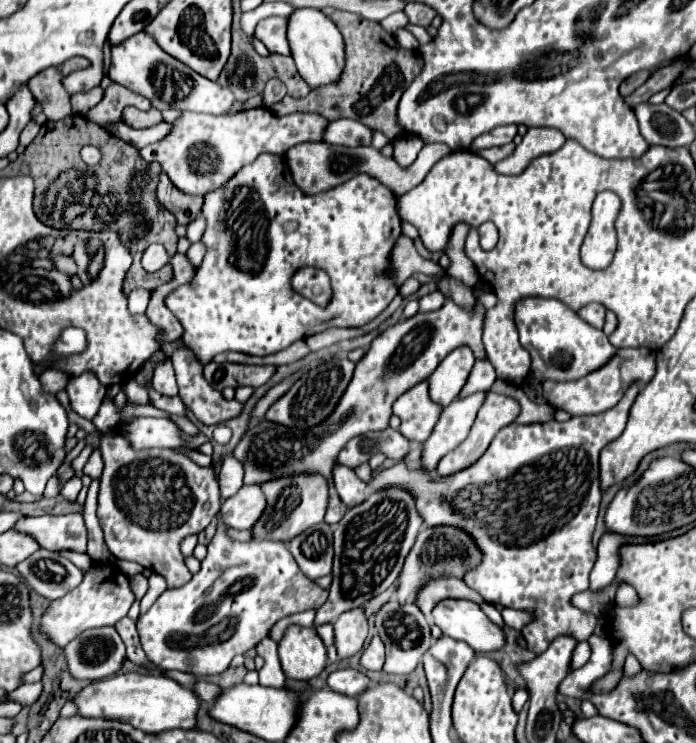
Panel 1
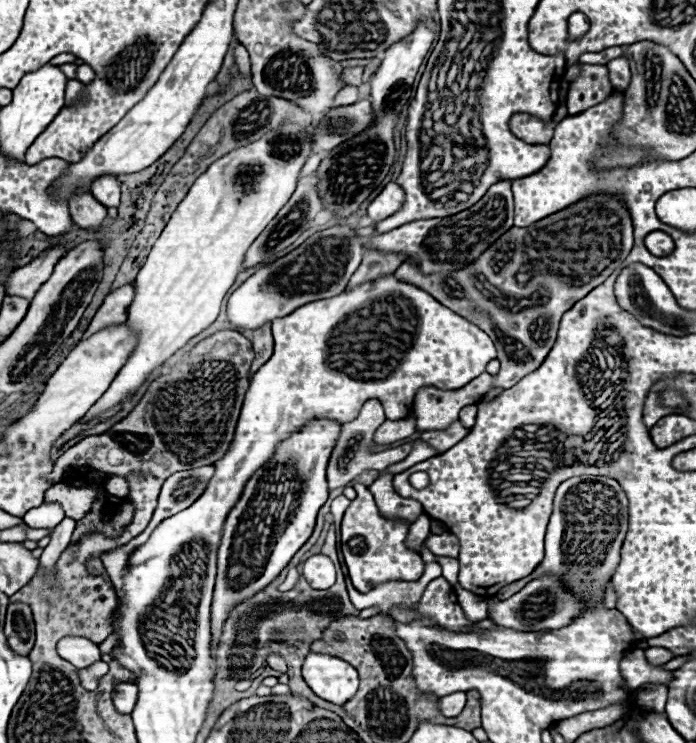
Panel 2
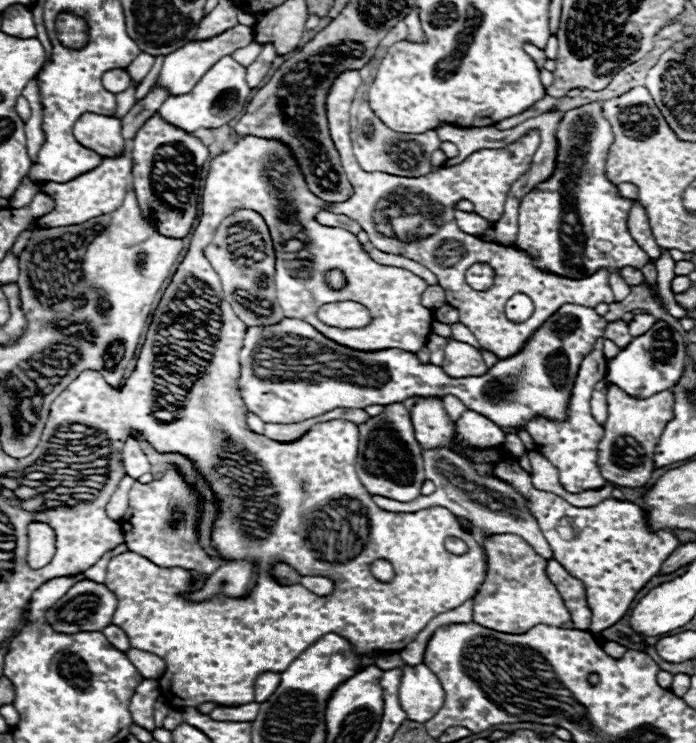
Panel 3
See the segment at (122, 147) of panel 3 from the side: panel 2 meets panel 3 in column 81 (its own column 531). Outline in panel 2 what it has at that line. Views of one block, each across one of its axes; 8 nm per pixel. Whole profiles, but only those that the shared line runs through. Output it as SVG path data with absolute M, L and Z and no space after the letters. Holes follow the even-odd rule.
M562 104L562 112L554 112L552 116L552 122L550 124L544 124L536 118L530 118L528 114L516 114L510 124L512 124L512 132L522 138L524 142L528 144L538 144L538 142L550 142L552 134L554 134L554 126L560 122L560 118L568 116L568 110L566 110L566 104Z

